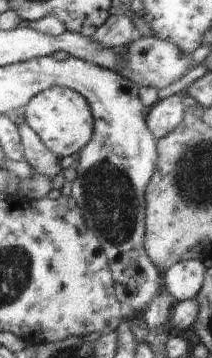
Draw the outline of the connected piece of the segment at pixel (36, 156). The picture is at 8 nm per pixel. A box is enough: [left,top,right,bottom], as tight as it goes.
[18,124,62,179]

